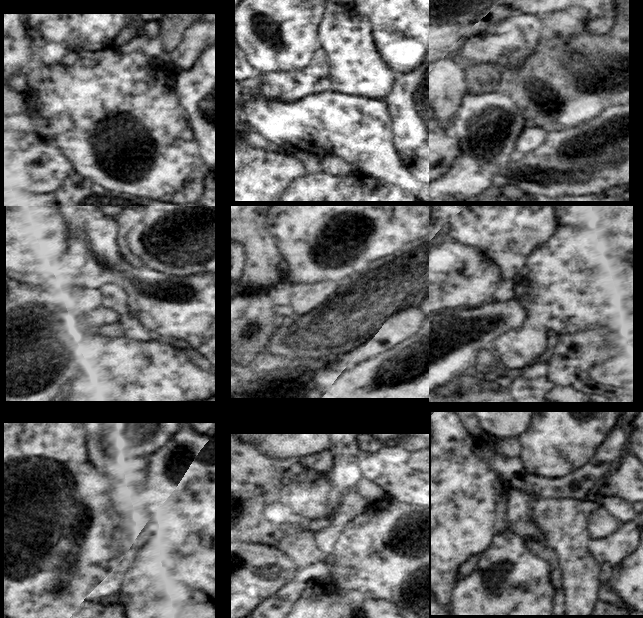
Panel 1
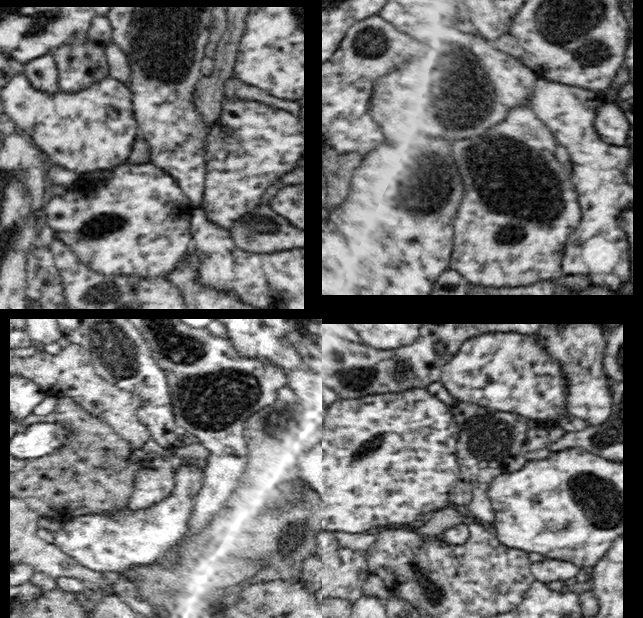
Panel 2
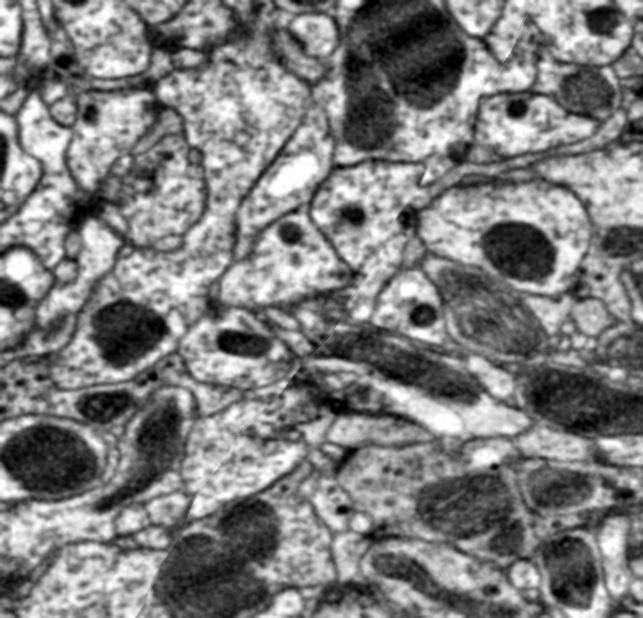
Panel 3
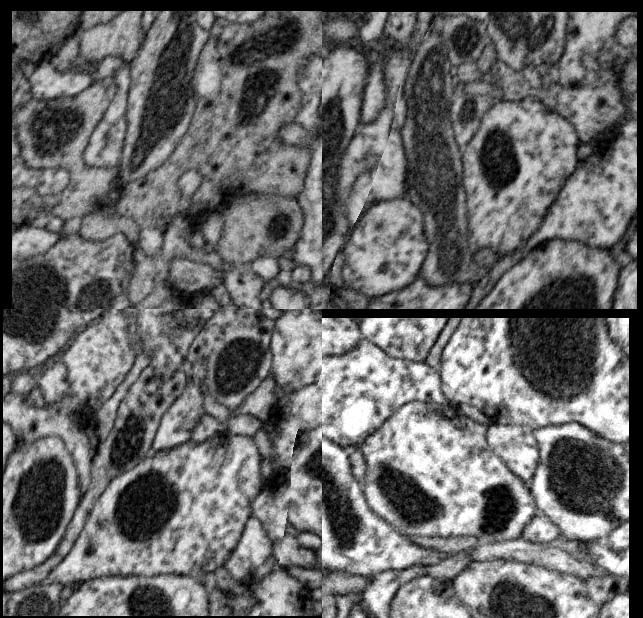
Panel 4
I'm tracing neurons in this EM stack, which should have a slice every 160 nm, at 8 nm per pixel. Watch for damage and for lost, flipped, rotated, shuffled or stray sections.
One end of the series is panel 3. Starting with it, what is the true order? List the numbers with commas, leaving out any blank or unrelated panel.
3, 1, 4, 2

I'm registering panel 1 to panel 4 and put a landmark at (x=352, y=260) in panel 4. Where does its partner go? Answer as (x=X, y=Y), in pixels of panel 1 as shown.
(x=482, y=297)

